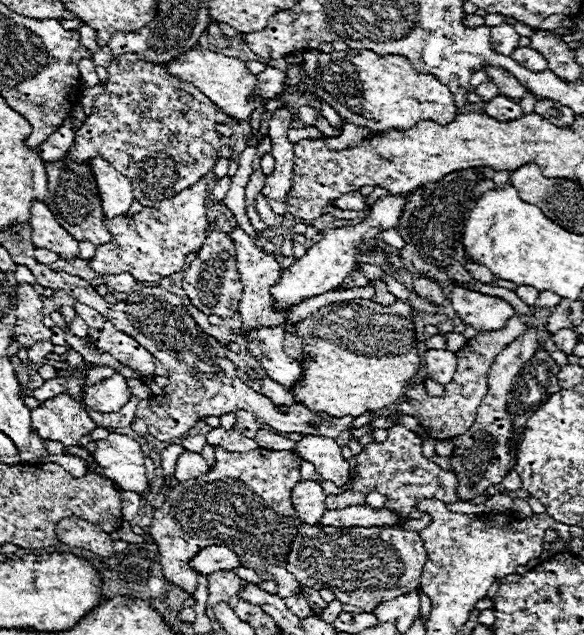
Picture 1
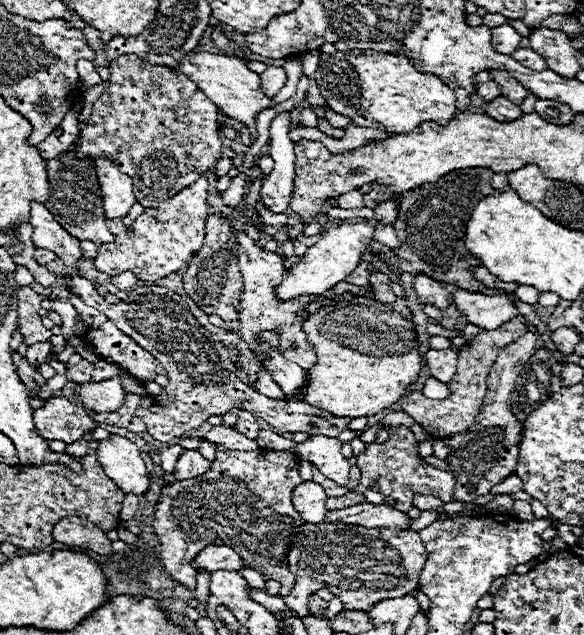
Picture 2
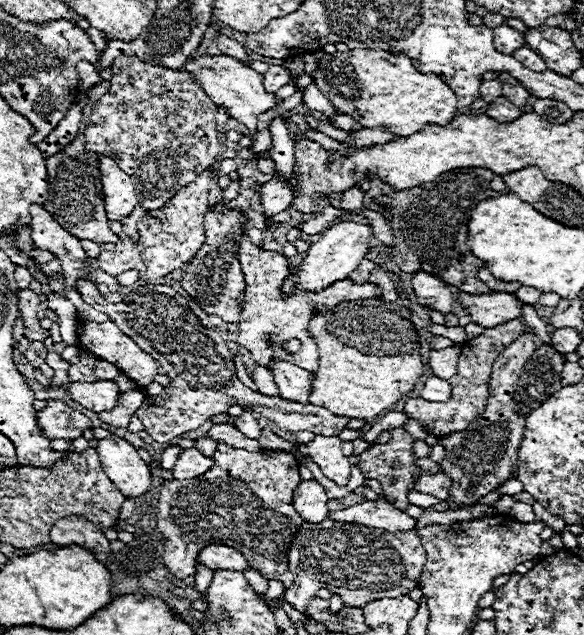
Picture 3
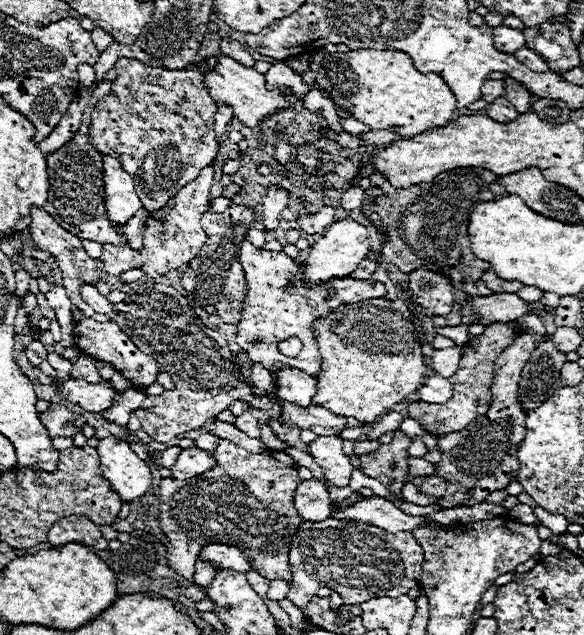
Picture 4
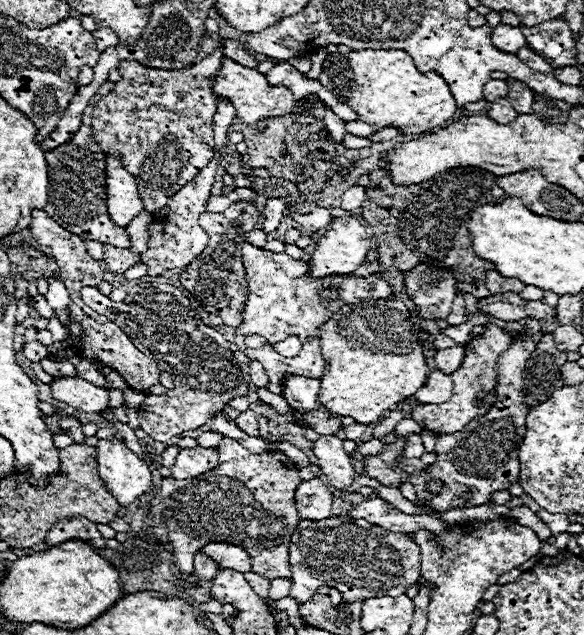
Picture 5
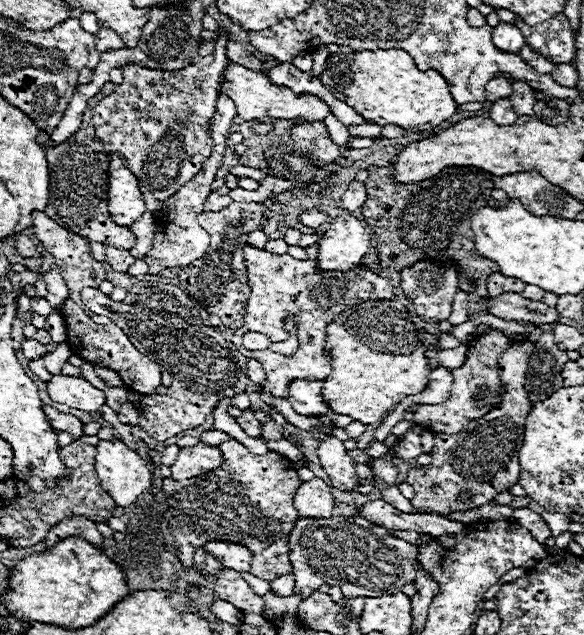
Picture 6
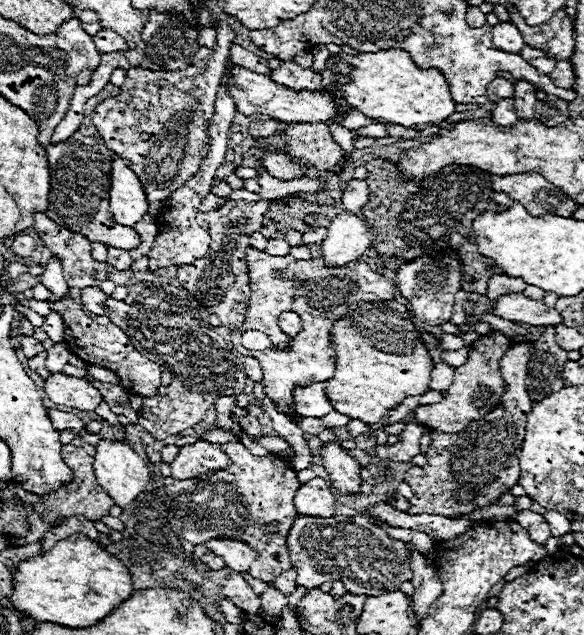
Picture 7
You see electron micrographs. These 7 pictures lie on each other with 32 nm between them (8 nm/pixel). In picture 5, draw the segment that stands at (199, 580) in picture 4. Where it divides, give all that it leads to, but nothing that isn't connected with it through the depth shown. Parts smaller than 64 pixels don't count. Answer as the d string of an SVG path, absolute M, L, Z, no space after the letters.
M198 552L198 556L196 556L196 570L194 570L194 574L198 576L198 580L202 580L202 582L210 582L212 578L214 578L214 574L218 574L218 564L214 564L214 560L210 560L210 558L206 558L202 552Z

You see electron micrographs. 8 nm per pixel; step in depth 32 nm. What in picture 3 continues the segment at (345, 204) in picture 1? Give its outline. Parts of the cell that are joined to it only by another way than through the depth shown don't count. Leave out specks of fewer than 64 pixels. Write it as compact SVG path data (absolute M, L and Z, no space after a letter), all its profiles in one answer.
M352 188L348 192L342 194L340 198L340 208L342 210L356 210L362 208L362 200L364 200L364 192L360 188Z

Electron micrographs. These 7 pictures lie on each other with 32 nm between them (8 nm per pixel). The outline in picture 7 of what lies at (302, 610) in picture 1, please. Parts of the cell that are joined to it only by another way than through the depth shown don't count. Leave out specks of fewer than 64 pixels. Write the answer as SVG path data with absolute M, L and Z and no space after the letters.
M298 516L290 534L288 534L288 550L292 568L298 574L298 586L306 590L314 590L324 582L342 582L348 594L384 594L400 590L402 582L408 582L414 572L408 560L408 544L402 540L390 538L380 526L372 524L366 516L334 516L334 518L302 518Z

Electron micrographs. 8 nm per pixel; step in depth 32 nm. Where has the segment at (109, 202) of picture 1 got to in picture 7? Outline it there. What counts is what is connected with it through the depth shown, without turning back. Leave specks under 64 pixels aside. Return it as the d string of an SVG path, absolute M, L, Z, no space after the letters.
M118 156L112 158L110 170L110 212L122 226L134 226L148 212L138 176Z

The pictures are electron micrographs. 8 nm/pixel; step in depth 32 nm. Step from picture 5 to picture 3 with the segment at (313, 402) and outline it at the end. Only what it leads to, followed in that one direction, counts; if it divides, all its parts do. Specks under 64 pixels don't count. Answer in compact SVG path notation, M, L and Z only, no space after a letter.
M274 358L268 364L268 370L274 376L274 382L280 388L280 396L286 400L294 400L294 402L302 402L306 404L306 398L312 390L312 378L306 370L284 362L280 358Z

